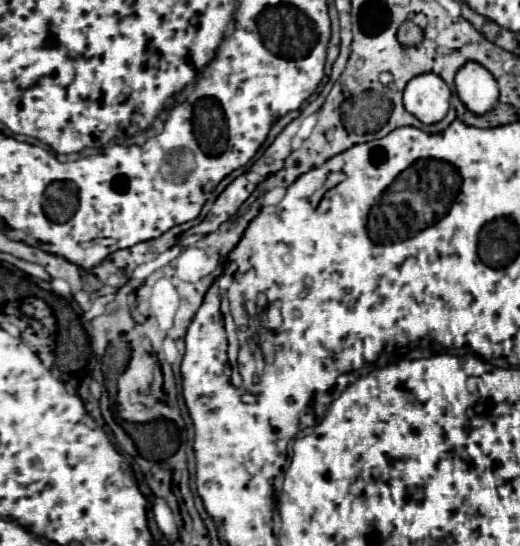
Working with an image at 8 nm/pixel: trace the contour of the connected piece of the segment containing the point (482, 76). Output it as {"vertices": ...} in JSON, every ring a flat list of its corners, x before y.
{"vertices":[[473,60,461,66,455,76,455,86,461,102,475,114,489,112,499,98,499,88,491,72]]}

